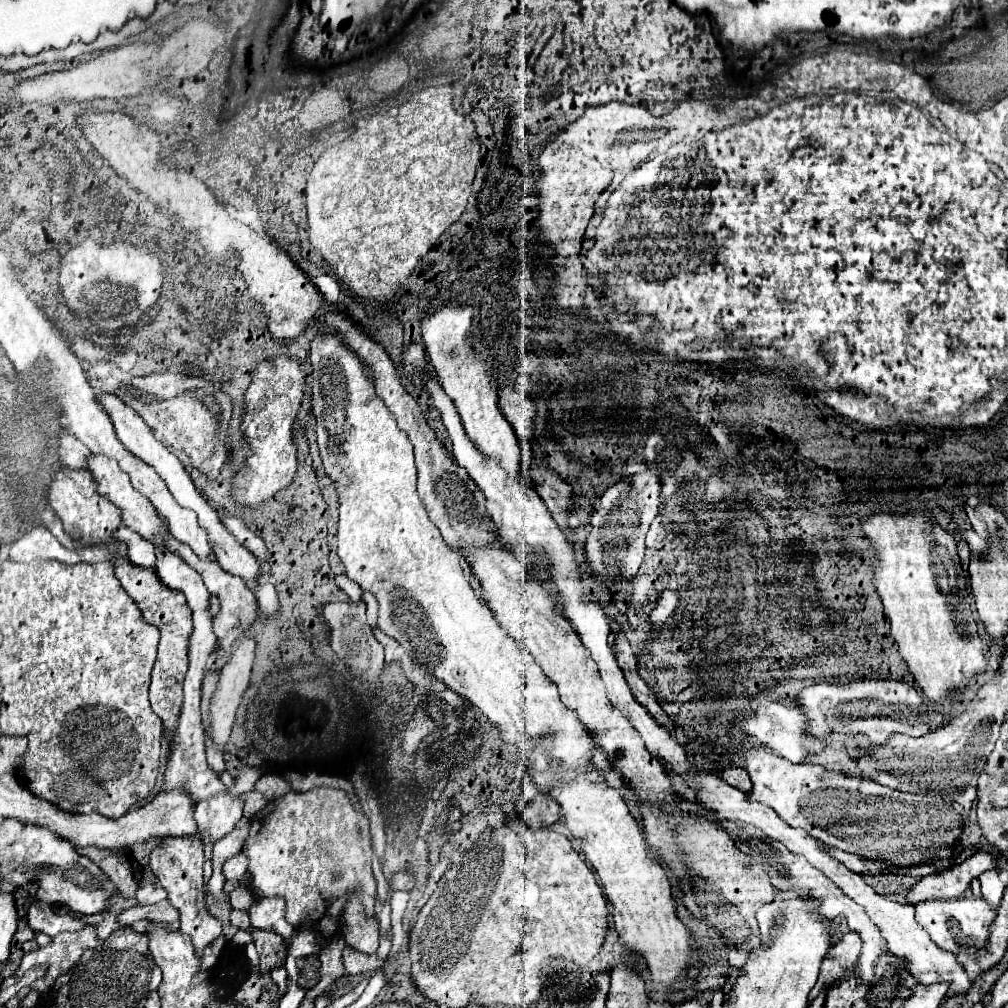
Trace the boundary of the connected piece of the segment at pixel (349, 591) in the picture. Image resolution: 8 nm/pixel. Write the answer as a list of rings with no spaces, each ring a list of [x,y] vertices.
[[[345,574],[337,576],[335,582],[337,582],[337,586],[339,586],[339,588],[341,588],[341,590],[351,598],[351,600],[361,600],[361,586],[359,586],[357,582],[349,580]]]

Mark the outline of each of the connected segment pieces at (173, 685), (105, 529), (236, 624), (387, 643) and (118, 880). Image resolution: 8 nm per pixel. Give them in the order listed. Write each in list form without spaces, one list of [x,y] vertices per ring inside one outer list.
[[[117,558],[115,562],[115,572],[117,578],[121,580],[123,588],[129,592],[129,596],[135,600],[139,610],[143,612],[143,620],[151,626],[155,626],[161,632],[161,644],[159,644],[159,654],[157,662],[151,674],[151,706],[153,712],[163,720],[163,728],[169,730],[171,734],[175,732],[177,718],[181,714],[181,704],[183,704],[183,680],[189,668],[189,638],[193,632],[193,620],[189,606],[185,602],[185,596],[179,592],[173,592],[161,584],[153,568],[139,568],[133,566],[129,560]]]
[[[59,466],[51,478],[49,484],[49,504],[55,510],[55,514],[61,518],[65,532],[69,532],[75,540],[81,544],[105,544],[111,542],[111,534],[121,524],[121,510],[105,496],[97,494],[97,484],[93,484],[93,476],[89,476],[89,470],[73,470],[69,466]]]
[[[173,542],[173,548],[177,548],[177,552],[181,552],[181,556],[185,556],[185,560],[189,560],[189,566],[195,568],[195,570],[201,574],[207,590],[209,590],[211,594],[219,596],[219,600],[221,600],[221,616],[217,616],[217,620],[213,620],[213,630],[215,630],[215,634],[217,634],[217,638],[219,638],[221,648],[229,654],[229,652],[233,650],[235,640],[239,640],[239,638],[245,634],[245,630],[257,620],[259,606],[257,606],[255,594],[249,592],[249,588],[245,588],[245,582],[243,582],[241,578],[229,576],[225,570],[219,568],[217,562],[209,562],[209,560],[197,558],[197,554],[195,554],[191,548],[185,548],[185,544]]]
[[[375,630],[375,638],[383,644],[383,648],[385,648],[385,660],[387,660],[387,664],[393,664],[393,660],[395,660],[395,650],[399,648],[399,644],[393,640],[393,638],[389,638],[389,636],[385,636],[381,630]]]
[[[97,846],[79,848],[79,854],[87,856],[89,860],[93,860],[95,864],[101,866],[101,870],[117,886],[119,896],[125,896],[125,898],[135,896],[135,892],[139,888],[139,880],[131,868],[129,856],[125,856],[125,854],[119,856],[119,852],[115,852],[115,850],[103,850]]]

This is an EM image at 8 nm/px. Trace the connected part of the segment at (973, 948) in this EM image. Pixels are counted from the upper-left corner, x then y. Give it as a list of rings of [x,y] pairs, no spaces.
[[[963,896],[957,900],[927,900],[915,904],[915,918],[917,922],[929,932],[931,940],[935,940],[937,946],[941,946],[947,952],[953,952],[955,956],[973,954],[987,946],[989,934],[991,934],[991,922],[997,916],[997,908],[991,906],[983,896]]]

